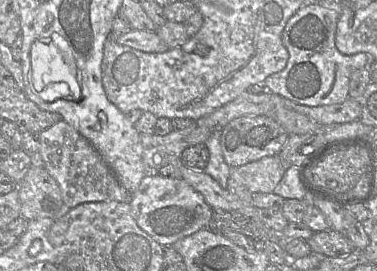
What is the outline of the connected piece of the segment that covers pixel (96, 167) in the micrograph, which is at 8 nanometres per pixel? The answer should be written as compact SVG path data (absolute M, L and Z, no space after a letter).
M64 120L40 132L39 153L44 168L60 187L64 205L70 209L86 202L130 201L131 194L118 182L92 144Z

